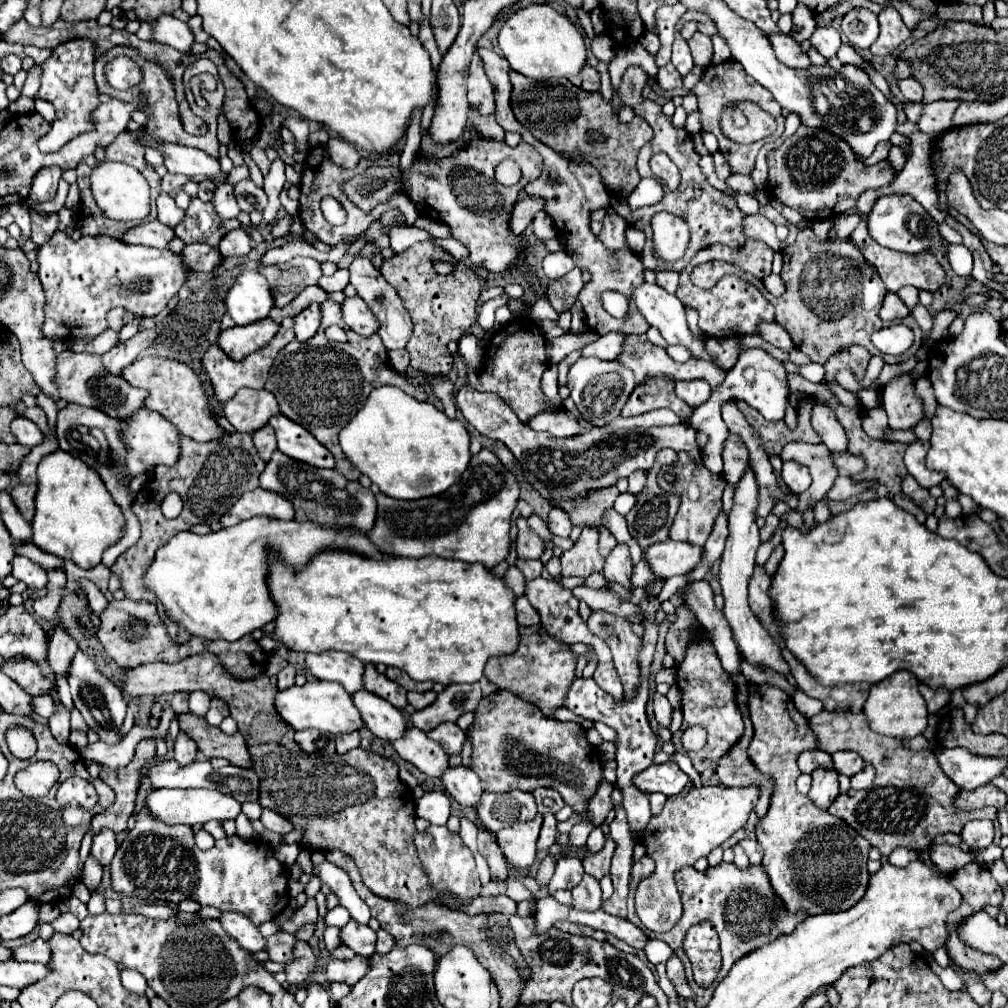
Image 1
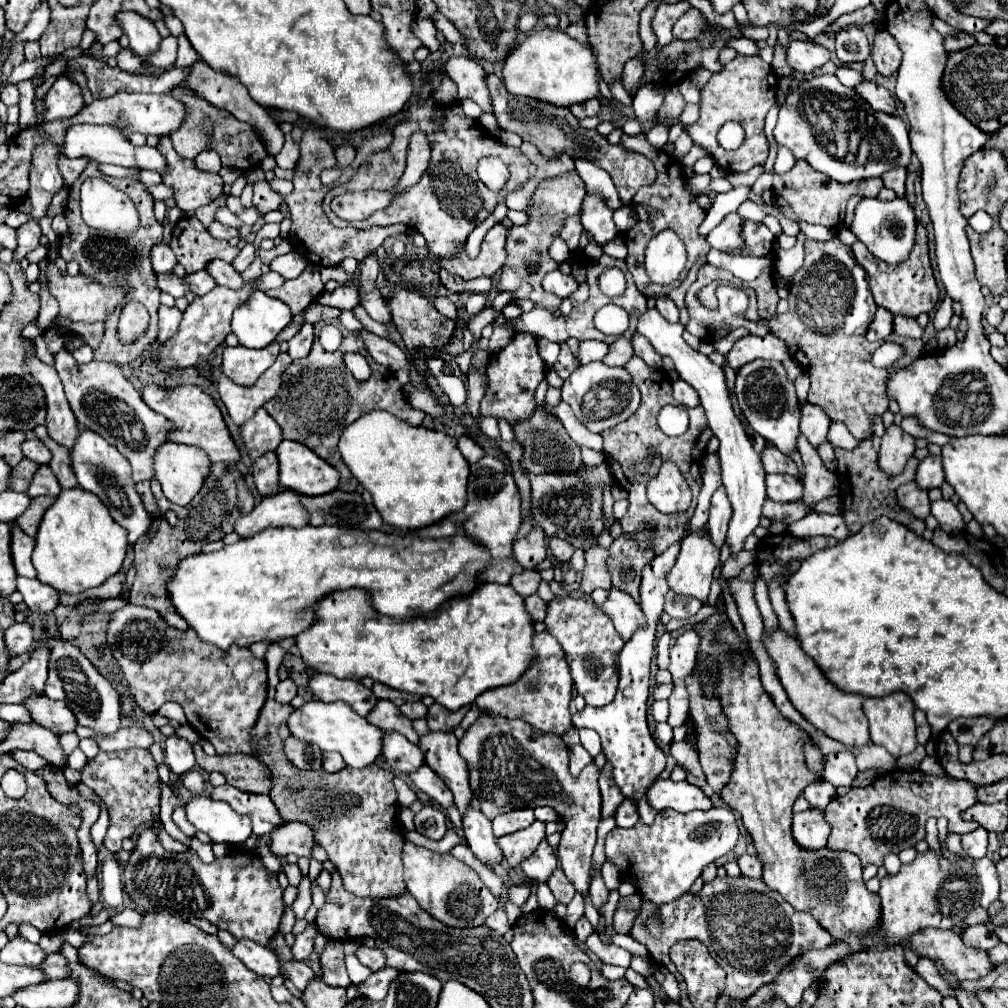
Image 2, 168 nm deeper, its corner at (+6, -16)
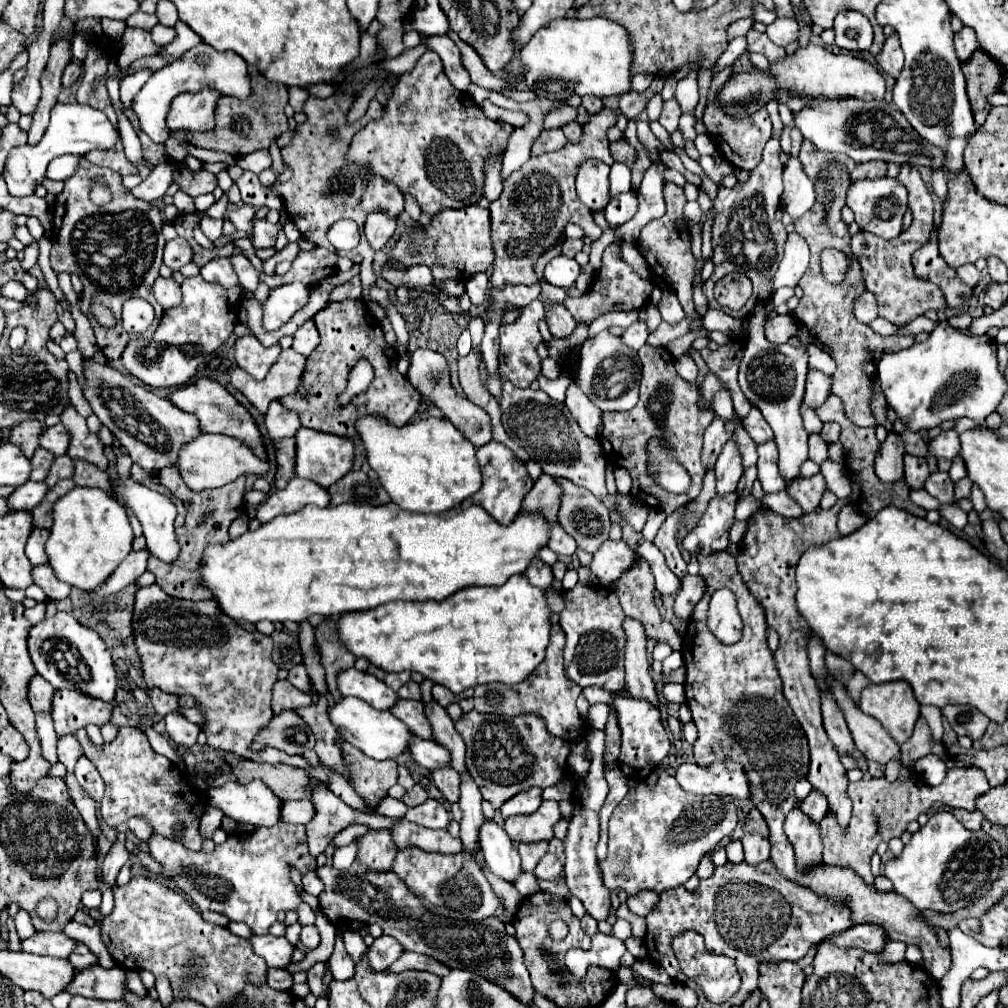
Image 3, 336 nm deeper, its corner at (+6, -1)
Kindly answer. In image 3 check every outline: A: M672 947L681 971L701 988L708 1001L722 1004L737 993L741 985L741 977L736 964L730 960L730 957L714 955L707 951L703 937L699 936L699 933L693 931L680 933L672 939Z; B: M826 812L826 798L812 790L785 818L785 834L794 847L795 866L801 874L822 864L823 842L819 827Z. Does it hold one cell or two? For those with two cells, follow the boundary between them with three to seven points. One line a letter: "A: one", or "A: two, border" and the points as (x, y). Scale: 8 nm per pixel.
A: one
B: two, border (797, 805), (808, 816), (819, 825)

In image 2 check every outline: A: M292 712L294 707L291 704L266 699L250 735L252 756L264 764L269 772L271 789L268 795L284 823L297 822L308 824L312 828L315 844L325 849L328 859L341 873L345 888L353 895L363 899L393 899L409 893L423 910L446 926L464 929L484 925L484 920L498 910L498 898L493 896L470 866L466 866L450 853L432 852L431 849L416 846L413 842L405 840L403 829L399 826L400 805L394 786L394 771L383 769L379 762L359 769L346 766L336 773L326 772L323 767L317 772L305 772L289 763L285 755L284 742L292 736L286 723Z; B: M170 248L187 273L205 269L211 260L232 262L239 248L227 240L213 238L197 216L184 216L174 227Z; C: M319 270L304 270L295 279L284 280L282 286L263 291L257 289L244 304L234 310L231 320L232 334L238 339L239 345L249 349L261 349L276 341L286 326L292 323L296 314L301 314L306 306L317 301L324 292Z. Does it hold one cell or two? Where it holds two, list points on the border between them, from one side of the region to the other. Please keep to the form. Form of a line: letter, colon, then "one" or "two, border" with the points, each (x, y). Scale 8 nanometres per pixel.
A: two, border (406, 841), (402, 846), (401, 862), (407, 892)
B: one
C: two, border (263, 293), (280, 299), (294, 316)

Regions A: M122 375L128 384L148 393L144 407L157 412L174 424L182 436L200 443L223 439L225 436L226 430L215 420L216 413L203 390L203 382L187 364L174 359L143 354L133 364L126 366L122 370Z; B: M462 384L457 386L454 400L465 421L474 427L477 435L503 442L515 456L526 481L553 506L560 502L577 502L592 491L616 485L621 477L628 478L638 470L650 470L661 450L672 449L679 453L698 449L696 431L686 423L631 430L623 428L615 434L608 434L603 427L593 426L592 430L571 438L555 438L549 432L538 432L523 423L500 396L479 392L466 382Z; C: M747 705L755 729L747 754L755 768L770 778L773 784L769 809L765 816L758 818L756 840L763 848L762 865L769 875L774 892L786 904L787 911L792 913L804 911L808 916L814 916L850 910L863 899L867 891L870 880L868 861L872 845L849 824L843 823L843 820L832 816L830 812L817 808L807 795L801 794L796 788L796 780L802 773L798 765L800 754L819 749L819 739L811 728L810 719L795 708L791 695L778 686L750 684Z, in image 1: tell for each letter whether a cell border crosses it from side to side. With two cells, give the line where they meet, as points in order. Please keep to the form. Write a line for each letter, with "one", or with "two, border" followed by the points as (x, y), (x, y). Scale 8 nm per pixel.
A: one
B: one
C: one

